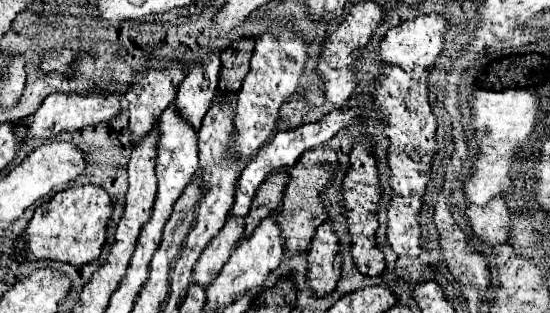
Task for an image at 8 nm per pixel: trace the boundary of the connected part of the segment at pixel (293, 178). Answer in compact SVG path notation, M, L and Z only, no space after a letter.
M316 148L316 150L308 150L308 154L304 154L304 158L300 158L300 162L292 166L292 170L288 170L288 184L284 190L282 208L276 214L276 224L280 226L284 238L284 254L288 258L292 258L302 250L308 250L316 228L326 220L320 194L324 192L324 186L330 182L332 172L336 168L338 164L334 152L330 152L328 148Z

